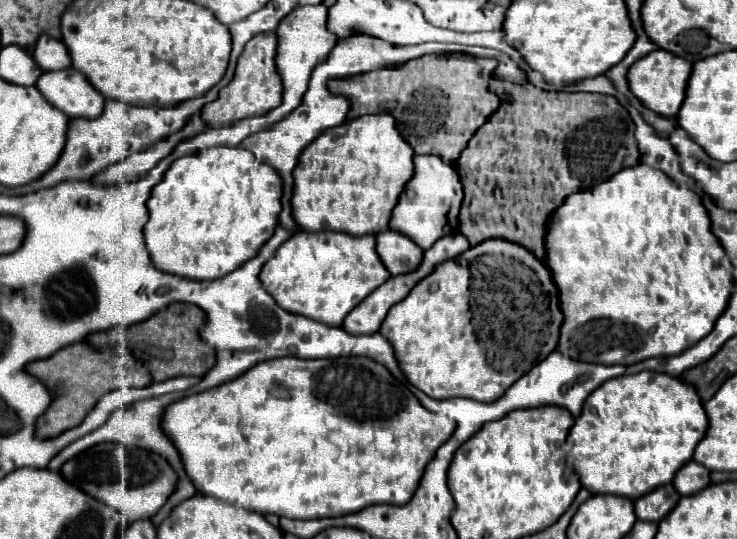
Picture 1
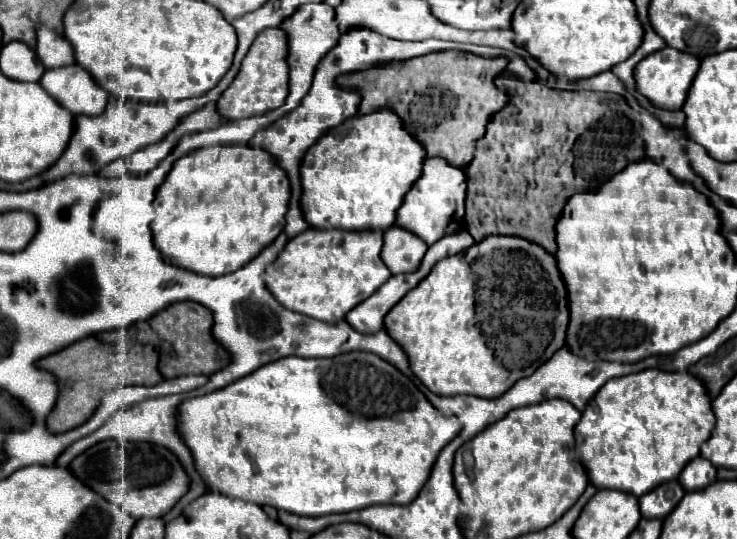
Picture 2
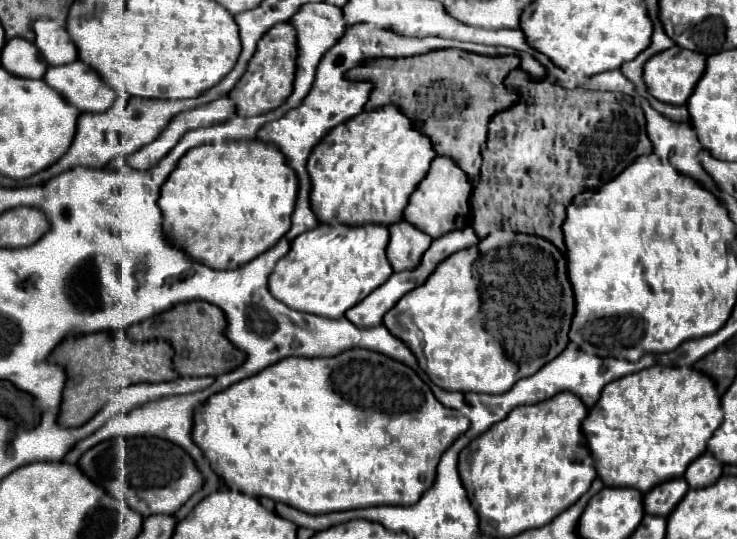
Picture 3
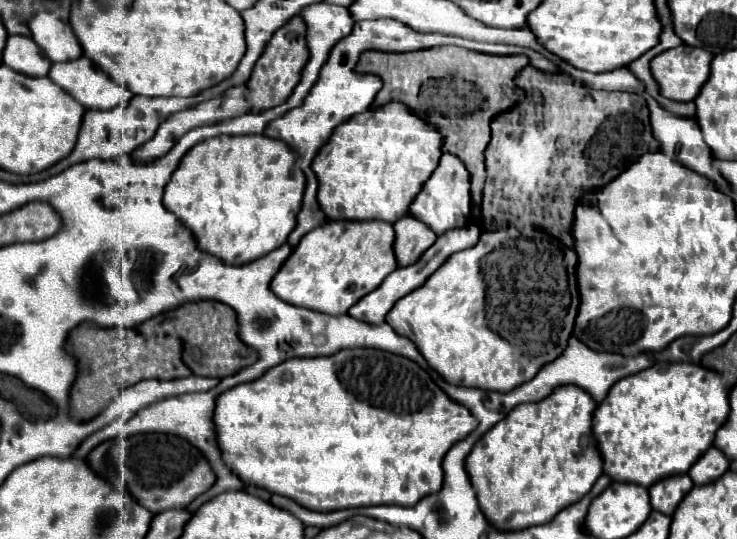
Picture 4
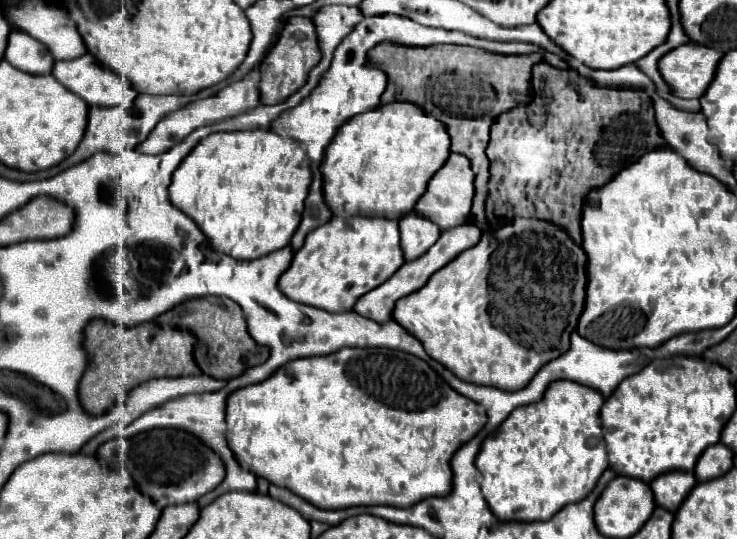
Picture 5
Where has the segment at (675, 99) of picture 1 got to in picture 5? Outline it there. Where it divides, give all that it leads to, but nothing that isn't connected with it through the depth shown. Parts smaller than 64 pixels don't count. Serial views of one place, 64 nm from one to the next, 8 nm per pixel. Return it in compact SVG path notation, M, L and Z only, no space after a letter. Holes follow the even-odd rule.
M682 44L658 62L664 82L678 98L700 98L714 78L720 52L700 44Z

